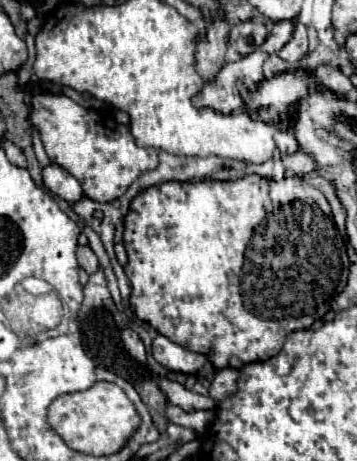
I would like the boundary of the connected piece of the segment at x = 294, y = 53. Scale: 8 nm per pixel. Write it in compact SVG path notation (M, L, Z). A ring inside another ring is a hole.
M297 24L293 38L277 52L279 58L283 58L285 62L293 64L297 60L301 60L307 54L307 28L303 24Z

